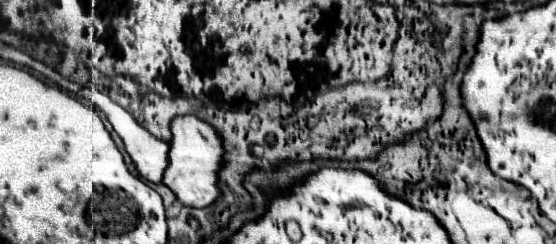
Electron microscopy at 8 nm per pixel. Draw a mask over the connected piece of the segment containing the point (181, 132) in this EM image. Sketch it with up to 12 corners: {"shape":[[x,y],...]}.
{"shape":[[194,115],[170,123],[162,183],[186,207],[220,195],[222,139]]}

